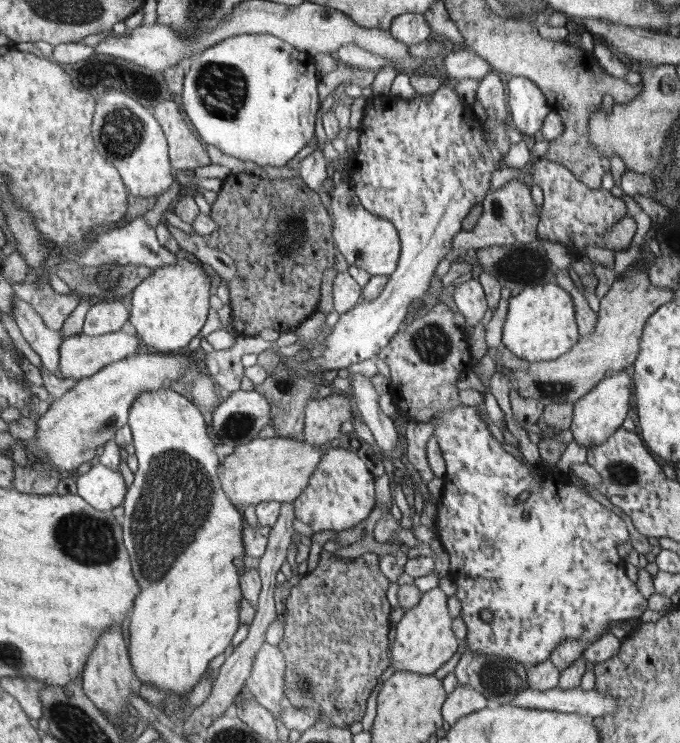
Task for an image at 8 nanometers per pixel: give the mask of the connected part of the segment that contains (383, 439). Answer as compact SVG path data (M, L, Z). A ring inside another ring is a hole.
M354 374L350 377L354 398L358 410L362 414L362 422L368 426L376 445L387 454L397 450L401 440L400 432L393 420L380 408L376 391L371 377Z

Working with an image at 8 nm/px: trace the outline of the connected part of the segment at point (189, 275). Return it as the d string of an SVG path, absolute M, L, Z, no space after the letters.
M180 259L174 266L162 266L138 284L132 293L129 321L134 325L142 344L156 352L169 354L190 345L208 316L210 275L195 259Z

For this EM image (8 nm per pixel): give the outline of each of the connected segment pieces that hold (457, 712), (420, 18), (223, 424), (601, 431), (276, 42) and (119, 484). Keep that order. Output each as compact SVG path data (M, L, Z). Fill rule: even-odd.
M459 684L445 700L442 706L442 716L452 726L460 718L472 712L483 710L486 704L486 697L480 694L476 688L468 686L468 684L464 684L464 686Z
M422 13L400 14L394 19L389 32L408 46L418 44L432 36L432 31Z
M238 389L214 406L209 434L213 440L218 440L218 445L243 443L256 439L257 434L270 424L270 421L272 421L272 402L268 396L264 396L256 390Z
M618 371L610 377L606 377L597 387L594 387L584 398L578 399L572 409L572 423L569 430L572 432L572 441L583 446L587 450L602 445L628 416L630 410L630 386L632 379L626 372Z
M246 34L231 37L230 39L221 40L214 46L208 47L198 55L191 58L190 70L188 70L188 78L184 74L184 84L182 84L182 110L188 116L188 120L192 122L192 126L196 128L196 132L200 134L205 144L212 144L216 148L227 155L234 156L243 161L251 160L260 166L270 164L272 166L284 166L290 164L296 158L298 152L306 147L306 143L310 143L310 139L316 135L316 115L320 106L320 75L317 72L315 59L307 52L300 52L295 49L288 41L271 36L270 34Z
M99 463L76 480L77 496L99 512L112 511L123 504L126 484L120 470L108 469Z

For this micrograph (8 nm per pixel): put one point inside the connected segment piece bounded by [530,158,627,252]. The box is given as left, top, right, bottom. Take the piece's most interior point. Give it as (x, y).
(573, 214)

